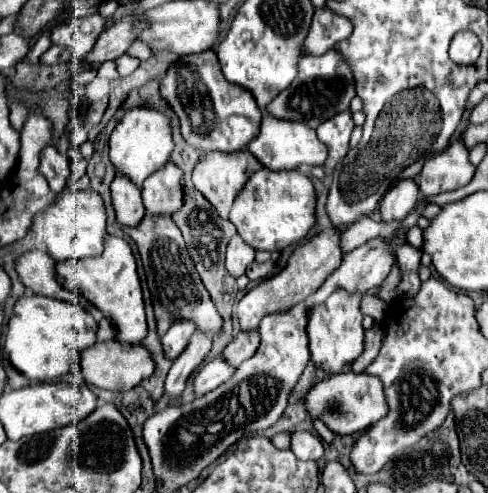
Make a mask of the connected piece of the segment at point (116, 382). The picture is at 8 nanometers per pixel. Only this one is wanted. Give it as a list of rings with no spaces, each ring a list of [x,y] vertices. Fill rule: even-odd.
[[[118,340],[110,342],[98,342],[90,350],[82,352],[82,376],[88,384],[120,392],[120,390],[132,390],[142,380],[150,378],[156,364],[144,344],[120,344]]]

